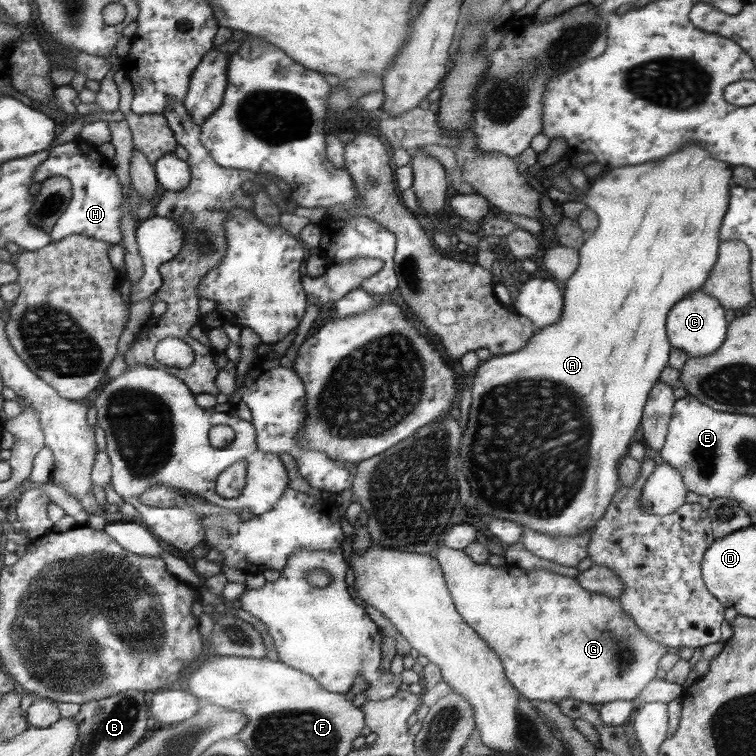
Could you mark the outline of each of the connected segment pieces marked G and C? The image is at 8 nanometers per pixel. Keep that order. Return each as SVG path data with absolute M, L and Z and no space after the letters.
M446 546L440 548L440 552L434 555L437 556L436 559L439 560L439 564L442 566L447 587L451 591L451 597L455 601L455 607L458 609L460 616L476 630L480 637L484 638L484 641L487 642L488 646L491 646L492 650L495 650L504 666L504 670L506 670L508 681L519 689L524 698L528 698L534 703L552 702L558 705L565 698L573 698L590 705L598 703L604 705L622 700L634 702L644 688L648 687L648 684L655 679L656 673L659 672L658 664L662 655L671 652L666 645L662 645L662 643L648 637L648 634L644 634L643 630L635 624L635 621L623 611L622 604L619 603L616 597L611 598L604 594L588 592L587 589L579 586L575 578L556 574L549 570L524 570L510 564L505 564L503 567L495 567L489 563L476 564L476 561L473 561L464 551Z
M696 291L680 300L667 316L667 336L672 348L683 350L689 357L703 358L715 354L727 340L727 328L730 322L724 317L725 308L704 291Z

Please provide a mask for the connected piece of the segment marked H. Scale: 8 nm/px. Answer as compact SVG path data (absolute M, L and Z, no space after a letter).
M78 136L52 148L48 161L44 161L34 172L34 182L43 183L52 176L68 178L72 186L72 202L54 224L49 234L52 241L67 239L71 235L84 235L112 245L118 245L123 240L120 228L123 213L122 186L110 162L100 156L95 145L88 144Z

